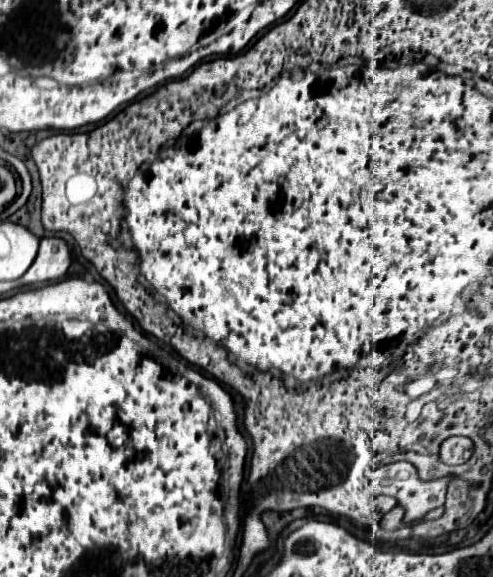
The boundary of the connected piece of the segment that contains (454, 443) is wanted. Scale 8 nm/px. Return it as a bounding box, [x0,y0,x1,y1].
[439,436,474,465]

